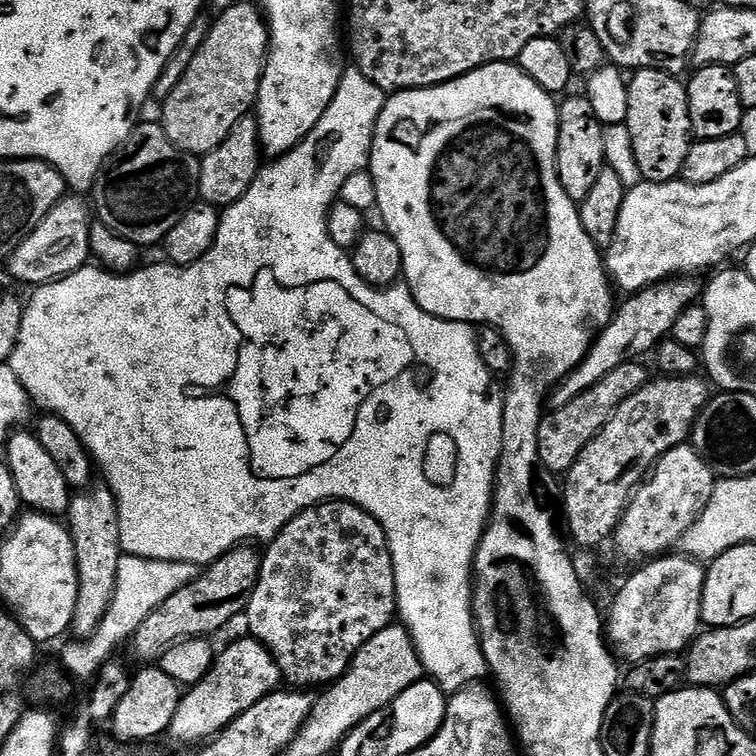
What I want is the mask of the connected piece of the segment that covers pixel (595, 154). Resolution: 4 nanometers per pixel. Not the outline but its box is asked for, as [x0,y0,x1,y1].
[556,95,606,205]

